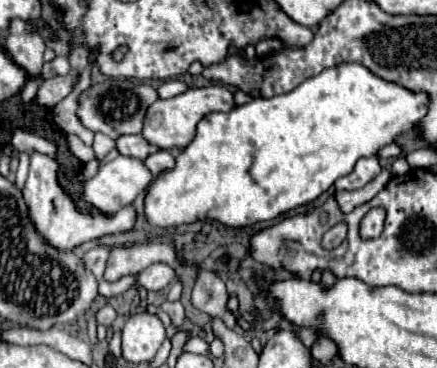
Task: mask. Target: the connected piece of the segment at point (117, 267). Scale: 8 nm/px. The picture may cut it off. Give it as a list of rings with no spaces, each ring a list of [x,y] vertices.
[[[147,243],[135,247],[113,247],[107,261],[105,279],[117,281],[125,275],[137,275],[153,263],[175,263],[175,251],[167,243]]]

